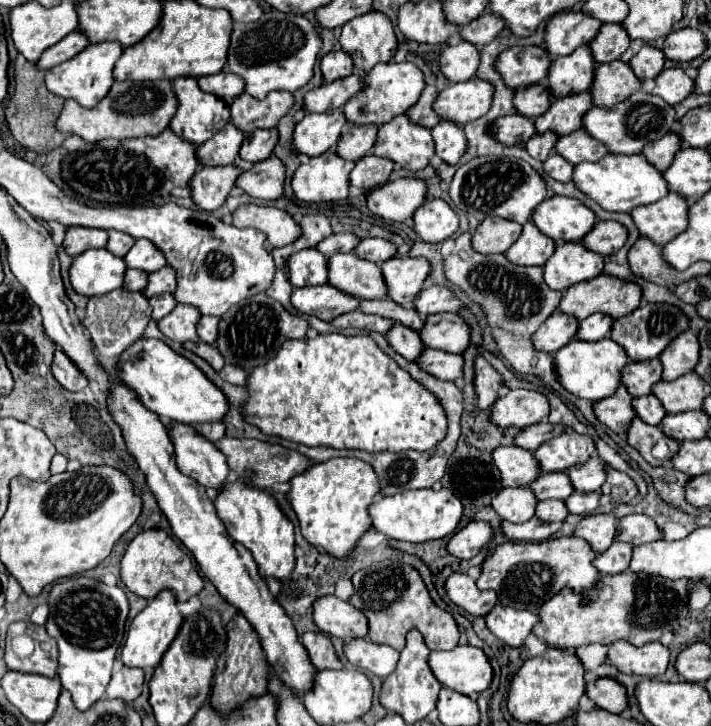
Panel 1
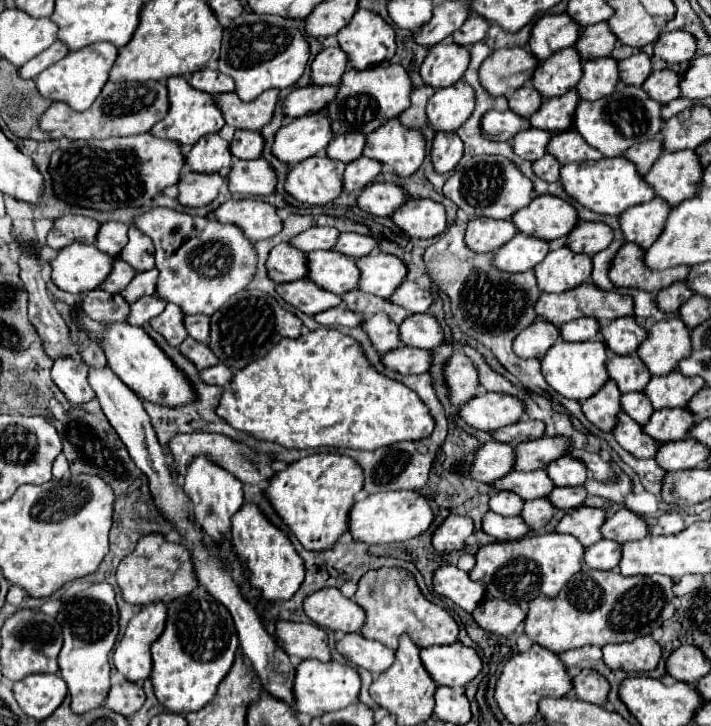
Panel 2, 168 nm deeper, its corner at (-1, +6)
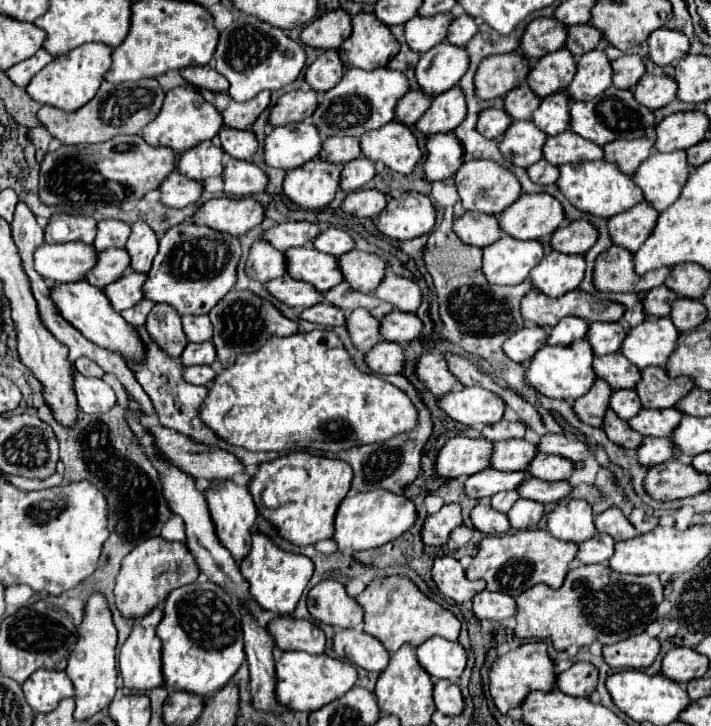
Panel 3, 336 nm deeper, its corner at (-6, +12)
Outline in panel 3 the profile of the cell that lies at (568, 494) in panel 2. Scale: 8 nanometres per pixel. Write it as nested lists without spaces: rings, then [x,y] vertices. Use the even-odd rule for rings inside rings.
[[[530,478],[516,492],[520,498],[530,498],[530,500],[548,504],[548,502],[562,500],[570,490],[572,490],[572,486],[568,482],[546,482],[546,480]]]

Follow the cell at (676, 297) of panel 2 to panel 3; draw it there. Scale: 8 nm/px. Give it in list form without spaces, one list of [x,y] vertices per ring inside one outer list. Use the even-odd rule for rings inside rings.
[[[658,286],[658,288],[652,288],[650,292],[646,292],[642,296],[642,308],[644,308],[644,314],[646,318],[664,318],[670,314],[670,304],[676,300],[674,292],[670,292],[666,286]]]

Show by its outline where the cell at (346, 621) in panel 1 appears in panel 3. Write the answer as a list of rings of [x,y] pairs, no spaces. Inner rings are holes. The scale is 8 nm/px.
[[[322,580],[308,592],[308,612],[334,628],[358,628],[364,620],[362,606],[336,580]]]

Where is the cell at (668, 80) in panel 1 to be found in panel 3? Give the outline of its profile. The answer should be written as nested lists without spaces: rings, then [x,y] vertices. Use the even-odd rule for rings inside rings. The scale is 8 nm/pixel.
[[[664,74],[660,76],[642,76],[642,80],[634,88],[634,96],[640,104],[646,104],[650,110],[658,110],[666,104],[670,104],[676,98],[676,82],[674,78],[668,78]]]

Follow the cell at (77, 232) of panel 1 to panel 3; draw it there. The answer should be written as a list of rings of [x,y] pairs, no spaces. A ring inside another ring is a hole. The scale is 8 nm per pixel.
[[[59,212],[51,216],[46,227],[48,244],[66,242],[92,244],[94,238],[96,238],[96,220],[90,216],[70,216],[70,213]]]

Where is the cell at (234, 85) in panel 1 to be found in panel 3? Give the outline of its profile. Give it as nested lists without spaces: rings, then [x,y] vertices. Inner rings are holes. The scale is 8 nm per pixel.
[[[210,64],[208,66],[188,66],[180,70],[182,78],[198,88],[206,88],[212,92],[226,92],[228,90],[228,80],[218,74]]]

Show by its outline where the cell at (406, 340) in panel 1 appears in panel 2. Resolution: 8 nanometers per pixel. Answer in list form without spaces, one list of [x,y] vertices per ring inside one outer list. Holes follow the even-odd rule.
[[[375,314],[367,318],[361,326],[367,330],[373,346],[381,354],[387,354],[389,350],[395,350],[397,346],[401,346],[401,338],[397,338],[397,324],[389,316]]]

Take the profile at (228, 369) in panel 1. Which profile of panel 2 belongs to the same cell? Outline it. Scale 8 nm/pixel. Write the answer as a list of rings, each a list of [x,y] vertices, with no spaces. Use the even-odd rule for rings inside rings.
[[[219,362],[217,366],[211,366],[211,368],[201,370],[201,378],[203,378],[207,384],[227,386],[227,384],[229,384],[229,378],[233,378],[233,372],[229,372],[229,366],[225,366],[223,362]]]

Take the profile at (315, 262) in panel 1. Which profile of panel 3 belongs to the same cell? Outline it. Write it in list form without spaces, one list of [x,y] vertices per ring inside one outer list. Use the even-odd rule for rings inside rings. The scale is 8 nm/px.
[[[256,240],[250,246],[246,260],[246,274],[258,282],[268,282],[286,274],[284,254],[272,248],[266,240]]]

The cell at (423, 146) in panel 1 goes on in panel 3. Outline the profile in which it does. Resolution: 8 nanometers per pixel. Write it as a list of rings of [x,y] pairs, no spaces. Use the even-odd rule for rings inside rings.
[[[392,120],[374,132],[366,132],[360,138],[364,158],[382,162],[398,174],[410,174],[420,160],[422,152],[408,126]]]

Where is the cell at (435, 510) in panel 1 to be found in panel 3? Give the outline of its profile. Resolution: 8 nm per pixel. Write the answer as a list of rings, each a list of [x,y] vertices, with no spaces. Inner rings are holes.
[[[370,490],[360,492],[354,496],[346,496],[340,502],[340,508],[336,512],[334,520],[334,536],[332,540],[338,546],[338,552],[360,552],[378,548],[394,538],[398,538],[402,532],[406,532],[416,520],[416,508],[410,498],[396,496],[386,490]]]

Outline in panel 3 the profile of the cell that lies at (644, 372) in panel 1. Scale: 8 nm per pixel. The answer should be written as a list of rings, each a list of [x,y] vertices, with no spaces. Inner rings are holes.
[[[620,352],[596,356],[592,368],[596,378],[606,380],[612,390],[634,388],[634,384],[640,380],[640,370],[634,364],[630,364],[630,360],[626,360]]]

